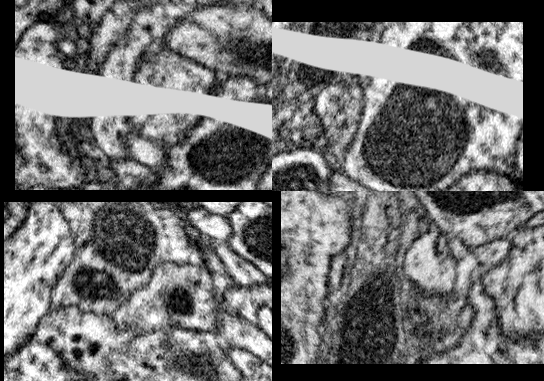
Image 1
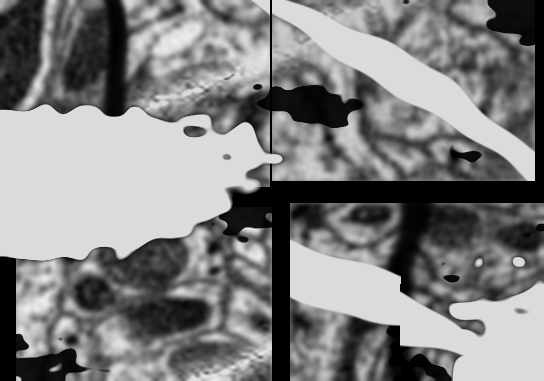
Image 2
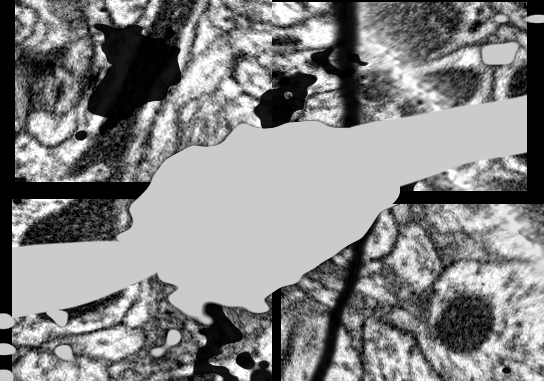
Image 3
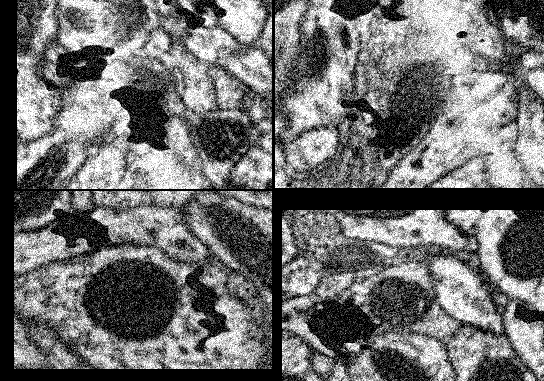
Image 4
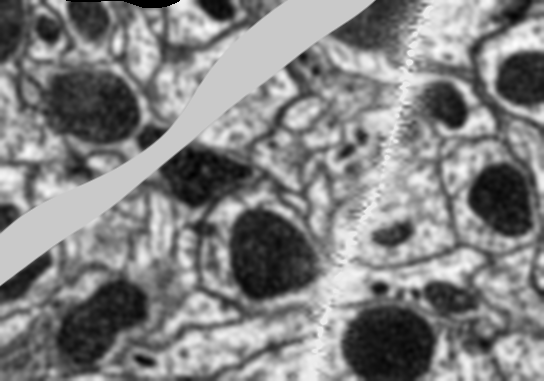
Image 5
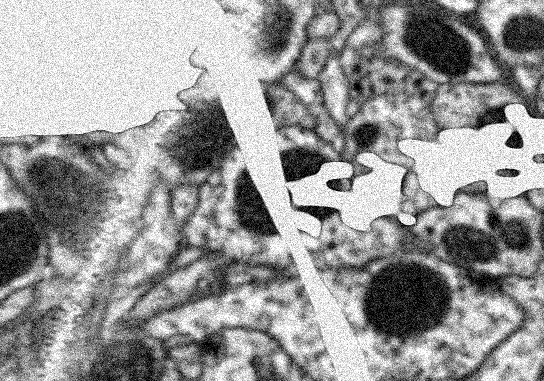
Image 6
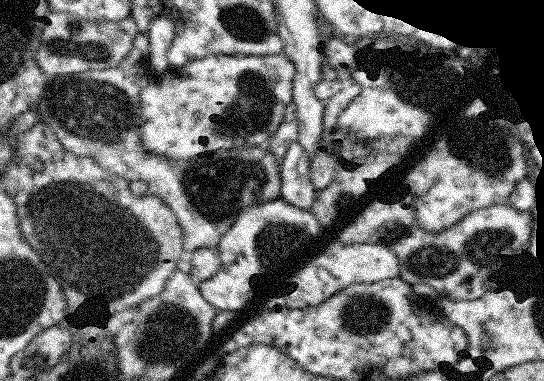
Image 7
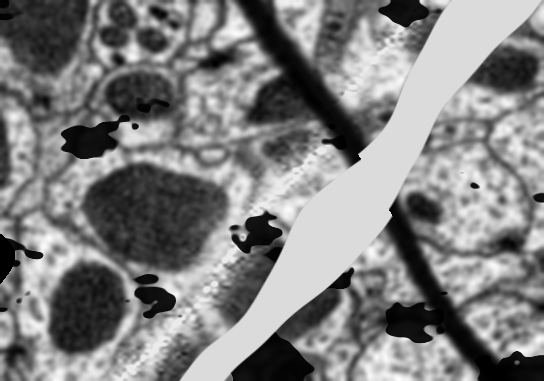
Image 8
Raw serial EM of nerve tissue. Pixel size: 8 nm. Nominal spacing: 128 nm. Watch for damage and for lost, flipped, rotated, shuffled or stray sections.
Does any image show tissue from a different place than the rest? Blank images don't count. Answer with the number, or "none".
none

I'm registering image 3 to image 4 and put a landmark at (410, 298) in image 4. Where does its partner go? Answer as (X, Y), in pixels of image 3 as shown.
(420, 21)

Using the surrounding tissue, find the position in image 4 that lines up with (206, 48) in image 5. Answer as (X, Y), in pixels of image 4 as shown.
(253, 39)

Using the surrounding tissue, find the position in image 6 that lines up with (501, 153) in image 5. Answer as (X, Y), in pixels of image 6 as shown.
(499, 102)

